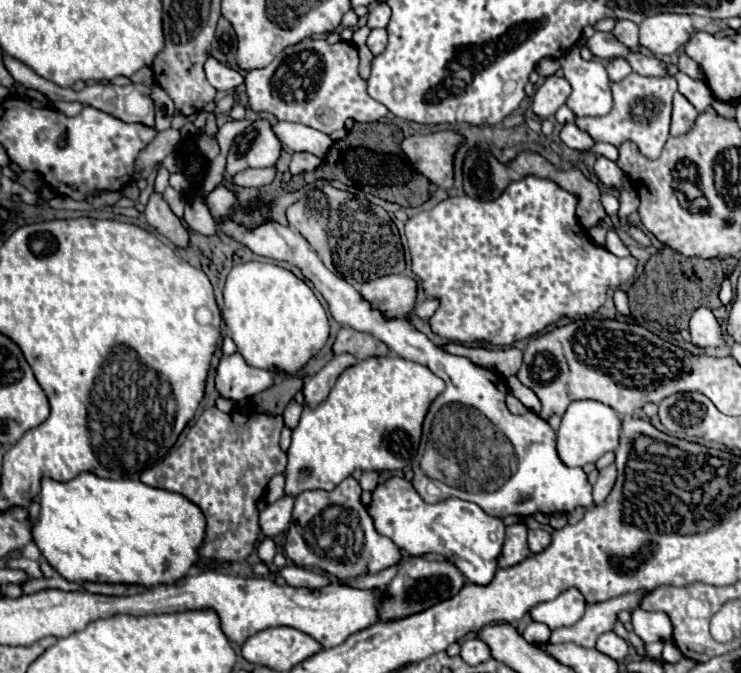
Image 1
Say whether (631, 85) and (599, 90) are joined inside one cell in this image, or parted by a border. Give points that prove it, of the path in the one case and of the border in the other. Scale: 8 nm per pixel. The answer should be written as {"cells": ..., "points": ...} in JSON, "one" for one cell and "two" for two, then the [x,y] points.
{"cells":"two","points":[[577,117],[598,117],[605,116],[606,114],[608,114],[608,112],[610,112],[613,106],[611,83]]}

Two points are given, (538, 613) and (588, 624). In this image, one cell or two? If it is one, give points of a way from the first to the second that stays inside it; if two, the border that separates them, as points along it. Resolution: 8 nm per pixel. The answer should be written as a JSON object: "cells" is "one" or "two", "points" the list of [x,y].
{"cells":"two","points":[[553,631],[576,624],[582,618],[583,613],[585,613],[587,605]]}

